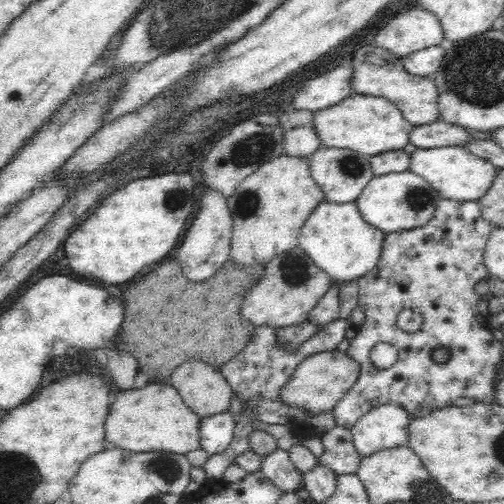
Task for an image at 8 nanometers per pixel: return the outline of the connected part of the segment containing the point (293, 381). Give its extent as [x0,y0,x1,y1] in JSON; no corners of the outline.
[279,348,359,414]

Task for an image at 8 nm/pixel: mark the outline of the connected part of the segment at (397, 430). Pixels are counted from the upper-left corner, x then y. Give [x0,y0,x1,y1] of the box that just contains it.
[350,404,410,459]

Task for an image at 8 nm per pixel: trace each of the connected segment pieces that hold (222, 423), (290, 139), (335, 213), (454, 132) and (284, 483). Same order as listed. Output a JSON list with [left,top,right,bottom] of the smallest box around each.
[[200,410,235,457],[283,123,322,158],[297,200,384,283],[410,120,474,149],[259,448,303,492]]

